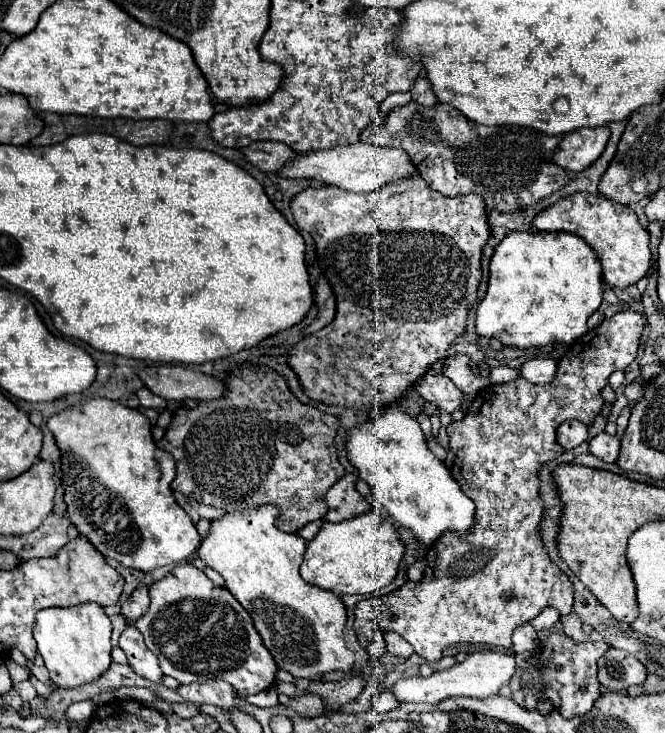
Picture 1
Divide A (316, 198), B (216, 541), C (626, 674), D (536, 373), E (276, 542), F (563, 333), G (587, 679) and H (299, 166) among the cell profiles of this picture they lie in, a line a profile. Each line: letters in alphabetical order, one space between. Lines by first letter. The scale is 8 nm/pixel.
A
B E
C
D
F
G
H

